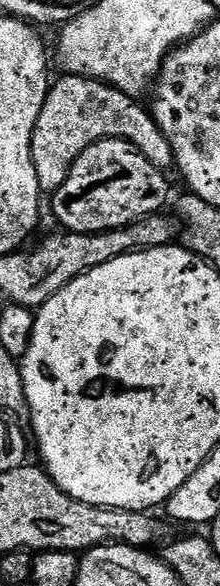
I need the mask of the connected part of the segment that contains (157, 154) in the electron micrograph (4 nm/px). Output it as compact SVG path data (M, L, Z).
M64 74L50 84L45 105L37 117L37 125L31 138L33 169L37 169L40 192L54 193L69 177L71 167L89 149L92 143L102 139L123 139L134 145L155 167L170 168L174 164L173 149L155 123L155 116L142 107L142 102L121 93L98 79L86 79L84 75Z

